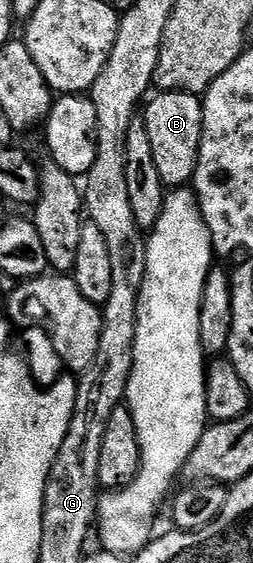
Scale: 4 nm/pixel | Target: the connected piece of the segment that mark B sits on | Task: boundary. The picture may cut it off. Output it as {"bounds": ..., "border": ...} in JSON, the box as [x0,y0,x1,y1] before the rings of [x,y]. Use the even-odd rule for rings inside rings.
{"bounds":[145,92,202,190],"border":[[[163,92],[157,93],[158,97],[145,105],[146,129],[148,139],[152,141],[152,158],[156,158],[156,170],[160,170],[160,178],[167,189],[173,190],[189,185],[194,179],[194,171],[198,165],[198,151],[202,137],[202,102],[193,92]]]}

